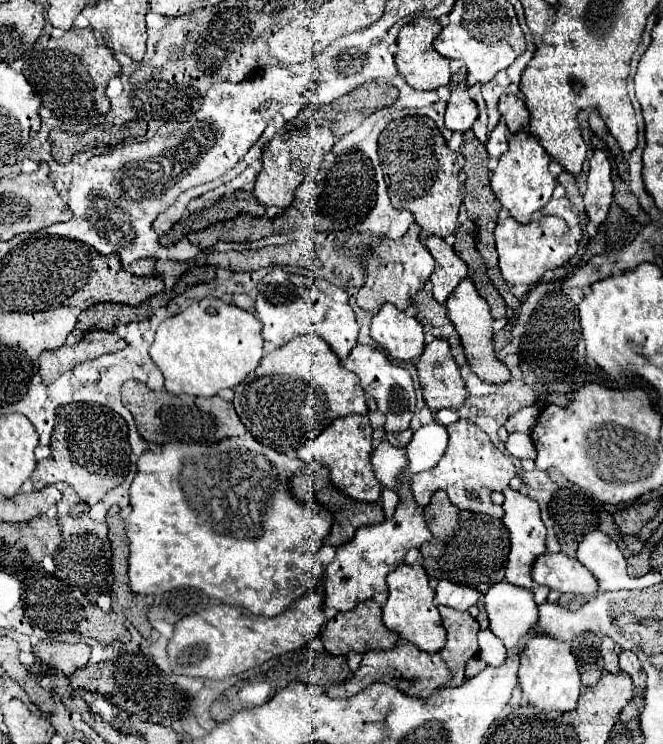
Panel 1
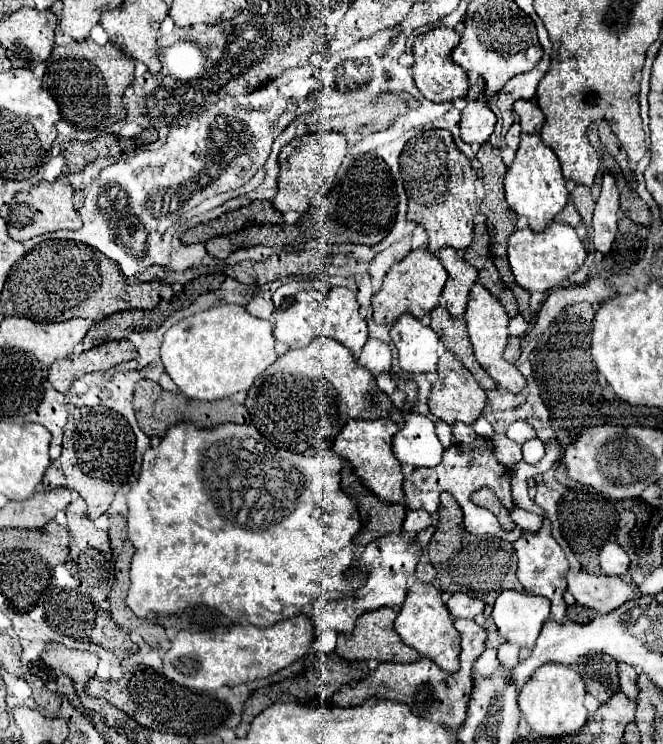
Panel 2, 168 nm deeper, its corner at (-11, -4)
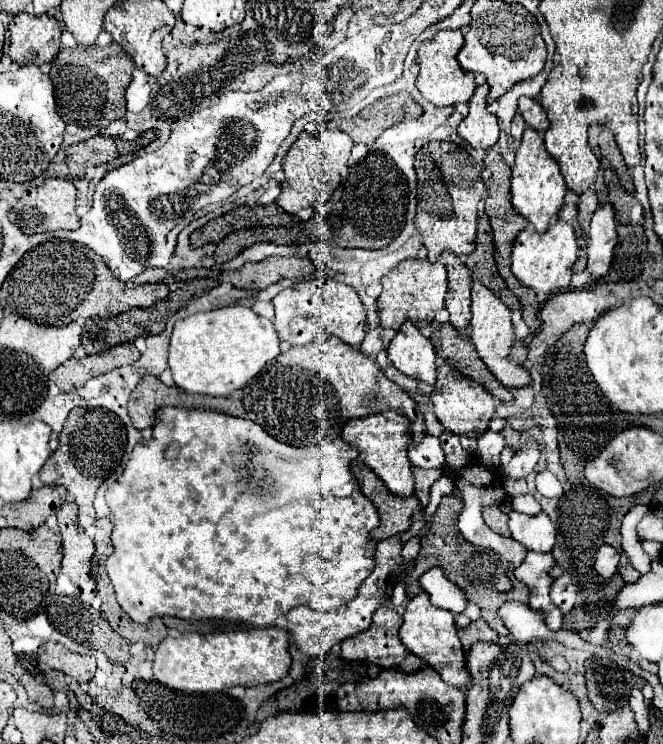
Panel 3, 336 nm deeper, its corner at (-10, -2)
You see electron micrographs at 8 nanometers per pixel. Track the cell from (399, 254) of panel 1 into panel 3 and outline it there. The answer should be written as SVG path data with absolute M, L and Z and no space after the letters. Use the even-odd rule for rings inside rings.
M405 260L381 278L383 292L377 300L381 312L381 326L399 330L405 320L411 320L417 328L423 328L435 320L435 314L443 310L447 294L447 274L443 264L431 264L429 260Z

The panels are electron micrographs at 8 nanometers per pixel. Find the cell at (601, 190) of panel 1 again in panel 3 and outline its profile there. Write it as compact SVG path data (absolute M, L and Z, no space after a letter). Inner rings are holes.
M611 204L601 206L593 218L589 228L589 262L587 270L591 274L591 282L603 278L611 266L613 250L617 246L617 232L615 232L615 210Z

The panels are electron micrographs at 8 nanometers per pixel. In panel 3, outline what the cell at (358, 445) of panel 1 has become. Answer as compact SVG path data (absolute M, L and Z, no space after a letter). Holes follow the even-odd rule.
M377 412L369 414L367 418L349 420L343 428L343 440L355 446L361 452L363 462L387 484L391 492L397 496L411 496L415 492L415 478L411 470L411 462L407 458L409 444L411 444L411 428L409 420L401 412Z

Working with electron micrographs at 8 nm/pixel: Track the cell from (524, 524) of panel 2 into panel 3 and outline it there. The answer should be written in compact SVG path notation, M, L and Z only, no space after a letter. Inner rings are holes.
M519 512L509 514L511 536L519 540L527 550L533 552L551 552L555 546L555 526L547 514L527 516Z

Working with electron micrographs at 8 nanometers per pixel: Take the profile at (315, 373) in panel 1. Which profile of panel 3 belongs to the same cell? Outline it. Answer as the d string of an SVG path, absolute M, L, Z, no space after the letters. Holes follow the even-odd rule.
M327 338L327 342L313 342L309 346L293 346L271 360L245 386L243 406L247 416L261 424L267 434L295 446L331 442L341 436L351 416L369 416L379 410L403 412L411 420L415 442L427 434L425 418L417 402L391 382L373 358L367 358L361 350L347 346L339 338Z

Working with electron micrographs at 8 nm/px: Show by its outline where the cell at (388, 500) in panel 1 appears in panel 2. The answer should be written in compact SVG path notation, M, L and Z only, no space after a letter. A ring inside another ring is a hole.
M408 510L402 530L404 532L420 532L422 528L426 528L430 524L432 524L432 520L430 520L428 512L424 512L424 510Z

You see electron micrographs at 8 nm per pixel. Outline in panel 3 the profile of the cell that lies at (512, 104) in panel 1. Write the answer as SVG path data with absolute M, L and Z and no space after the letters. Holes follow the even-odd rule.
M521 98L519 100L519 112L523 114L525 122L535 128L537 132L545 132L549 128L549 120L547 120L547 112L545 108L531 98Z

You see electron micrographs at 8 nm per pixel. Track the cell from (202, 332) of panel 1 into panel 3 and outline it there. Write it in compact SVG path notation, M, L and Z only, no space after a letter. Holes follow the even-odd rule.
M227 306L175 322L169 342L169 368L175 384L191 394L229 396L279 354L279 338L271 320L257 316L247 306Z

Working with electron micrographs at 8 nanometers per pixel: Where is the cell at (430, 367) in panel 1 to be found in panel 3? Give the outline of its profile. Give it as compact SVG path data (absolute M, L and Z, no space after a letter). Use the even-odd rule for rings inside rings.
M447 364L437 370L437 382L429 398L435 406L437 420L447 428L447 432L453 432L457 436L481 436L489 428L489 420L495 414L493 396L479 382L463 378L457 370L453 370Z

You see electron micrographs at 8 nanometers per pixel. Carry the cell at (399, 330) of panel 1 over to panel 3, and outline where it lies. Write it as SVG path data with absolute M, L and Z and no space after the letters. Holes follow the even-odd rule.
M403 322L391 340L389 360L405 376L425 384L435 384L435 348L411 322Z

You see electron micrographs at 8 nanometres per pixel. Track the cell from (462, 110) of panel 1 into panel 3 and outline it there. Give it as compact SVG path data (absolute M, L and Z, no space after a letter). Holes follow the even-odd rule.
M485 106L471 108L469 116L459 124L457 134L475 150L489 150L499 140L499 126L495 116Z

